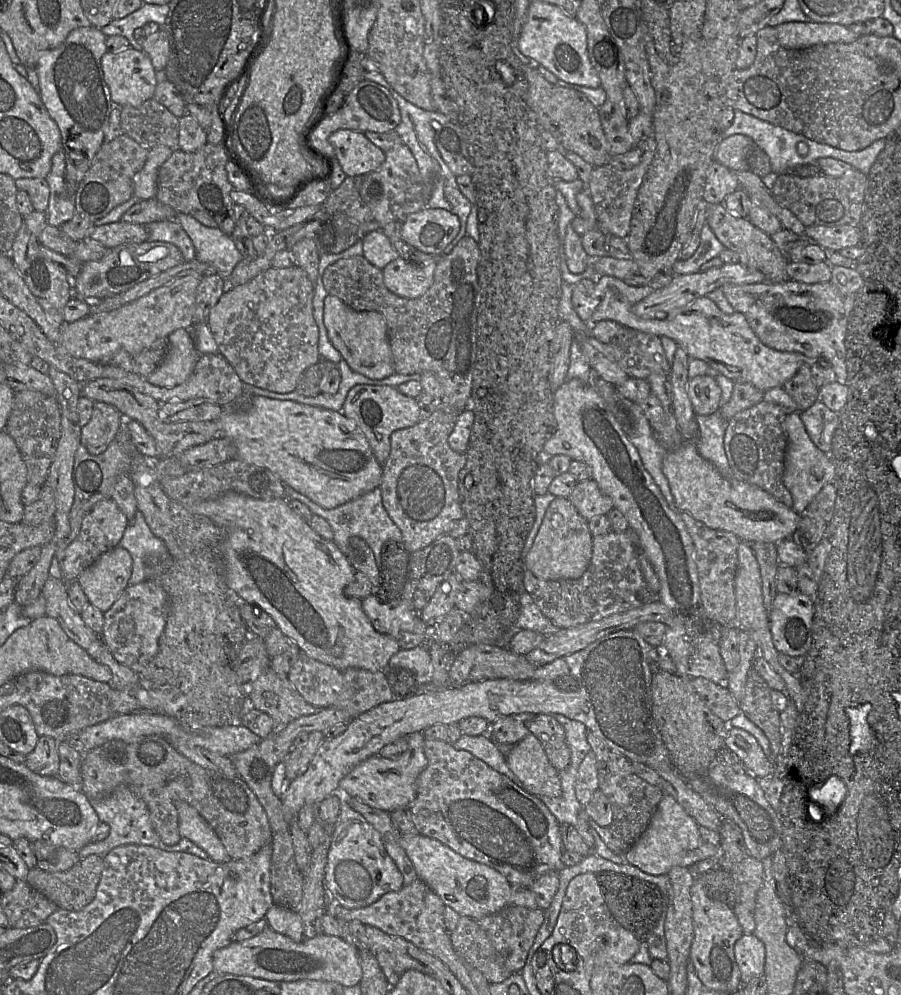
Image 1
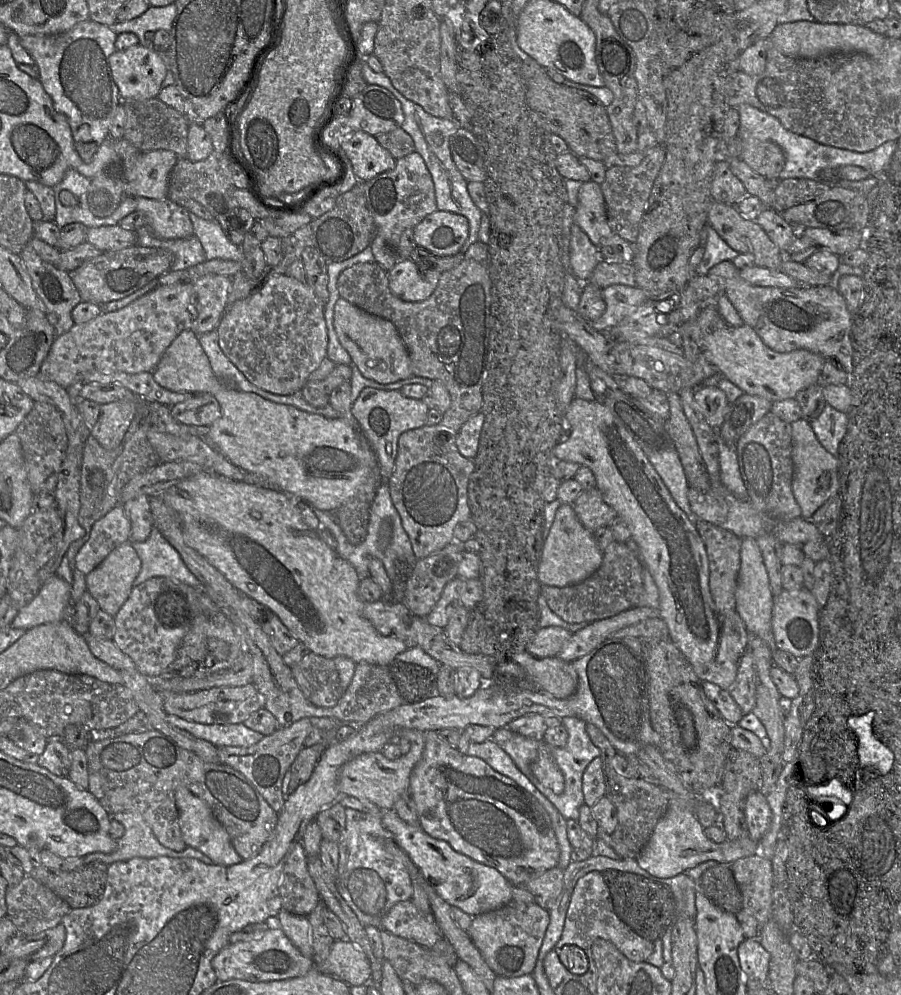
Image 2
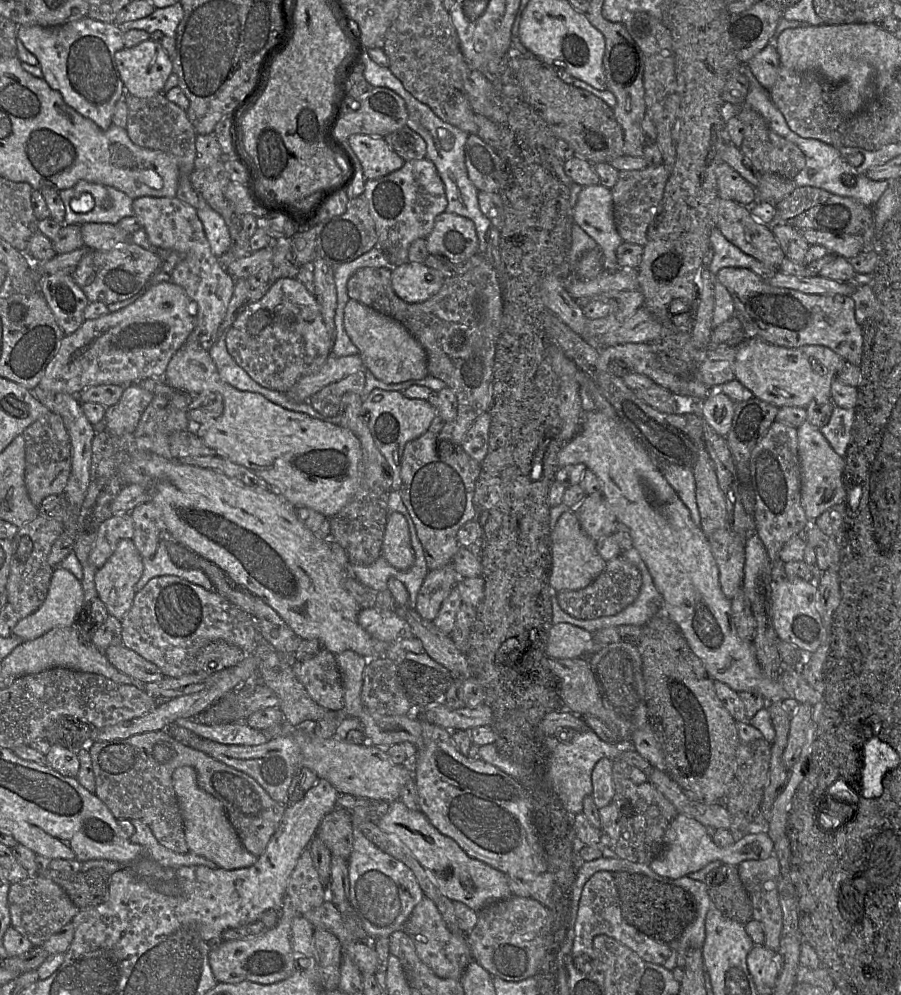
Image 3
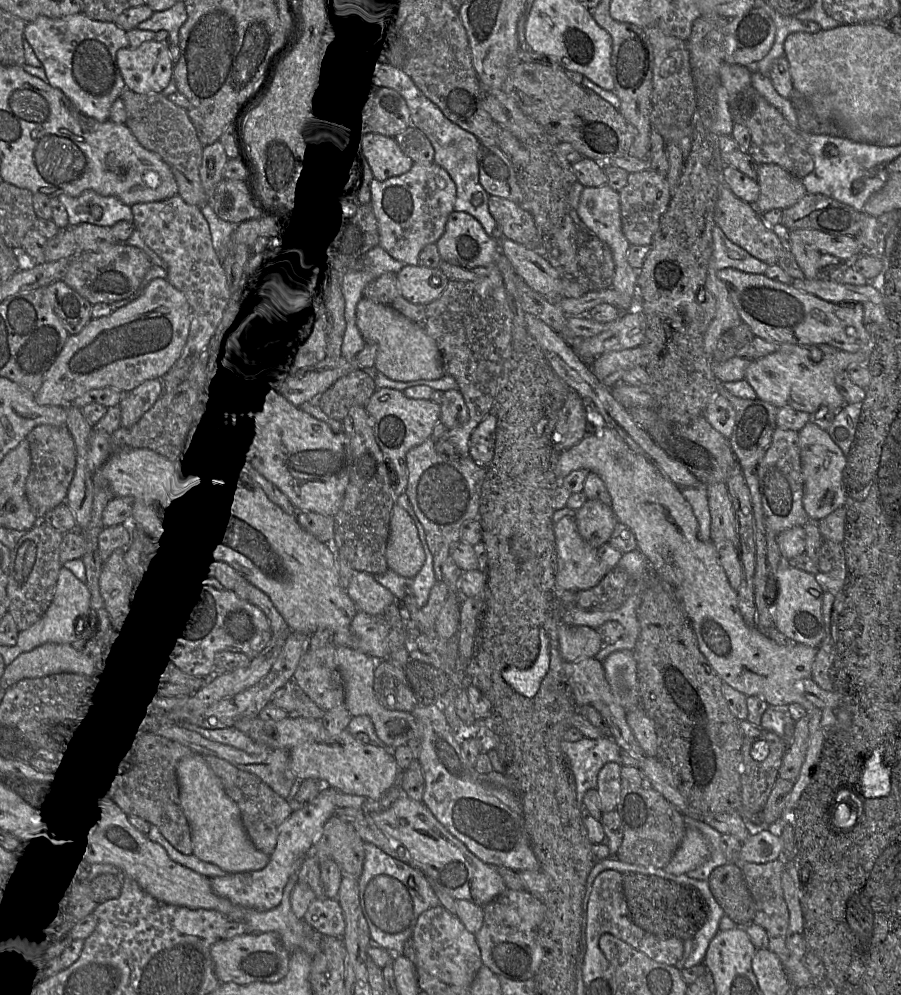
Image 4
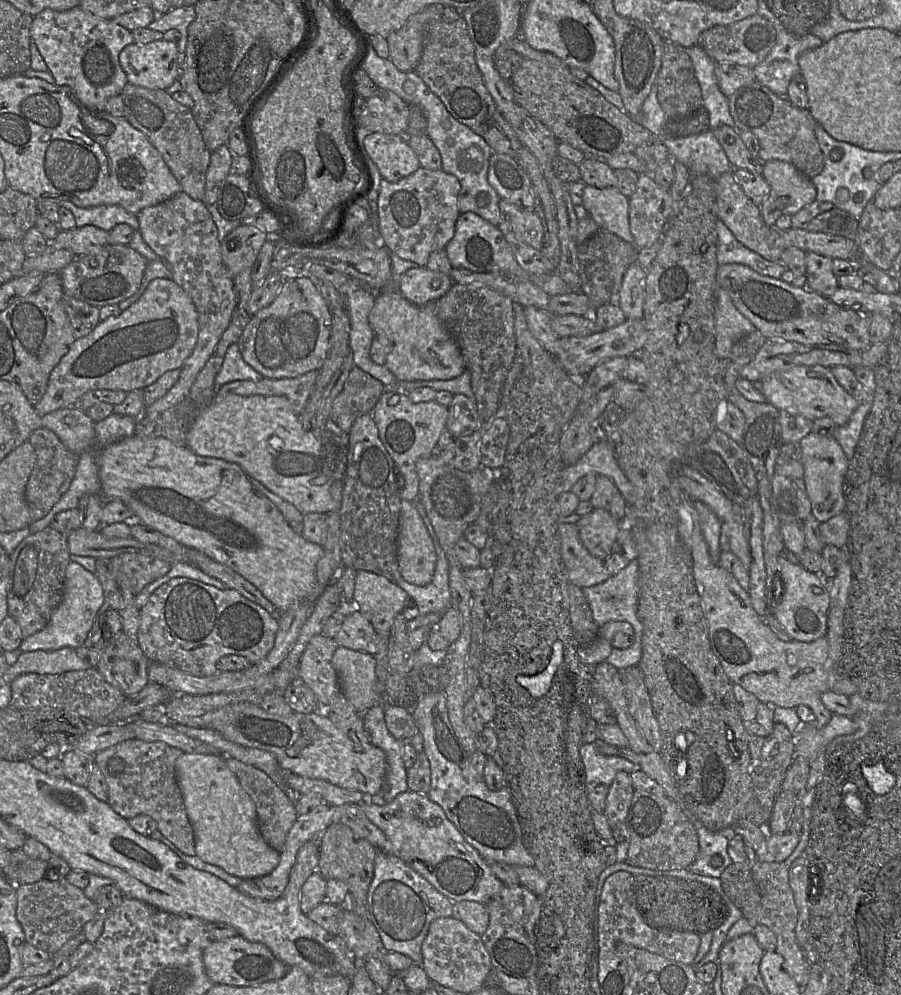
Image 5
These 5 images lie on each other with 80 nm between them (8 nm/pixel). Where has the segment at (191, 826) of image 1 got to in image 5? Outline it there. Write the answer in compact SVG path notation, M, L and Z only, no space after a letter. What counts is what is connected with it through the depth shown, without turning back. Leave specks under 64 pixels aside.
M182 754L175 762L175 777L180 788L188 819L193 828L196 855L205 863L220 867L240 879L253 879L270 874L279 864L280 853L271 848L261 836L257 825L256 807L250 796L243 790L236 776L227 767L222 755Z

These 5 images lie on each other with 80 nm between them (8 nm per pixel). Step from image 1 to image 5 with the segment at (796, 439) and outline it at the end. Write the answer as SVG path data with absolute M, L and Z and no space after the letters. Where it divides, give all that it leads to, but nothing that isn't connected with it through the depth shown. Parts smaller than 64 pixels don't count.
M810 432L800 441L804 481L811 513L822 523L846 510L844 479L849 465L842 447L833 436Z

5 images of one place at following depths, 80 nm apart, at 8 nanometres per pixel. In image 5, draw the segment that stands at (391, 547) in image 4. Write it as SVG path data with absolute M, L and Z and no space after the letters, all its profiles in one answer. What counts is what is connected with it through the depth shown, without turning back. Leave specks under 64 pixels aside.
M401 501L397 536L397 560L402 578L425 586L433 578L437 555L432 537L411 501Z

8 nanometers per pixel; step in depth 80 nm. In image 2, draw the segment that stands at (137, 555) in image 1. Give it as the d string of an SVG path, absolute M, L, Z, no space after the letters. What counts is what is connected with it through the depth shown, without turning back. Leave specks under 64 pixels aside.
M155 527L145 541L129 542L141 560L141 570L133 587L153 577L165 577L201 588L201 582L187 568L178 551Z

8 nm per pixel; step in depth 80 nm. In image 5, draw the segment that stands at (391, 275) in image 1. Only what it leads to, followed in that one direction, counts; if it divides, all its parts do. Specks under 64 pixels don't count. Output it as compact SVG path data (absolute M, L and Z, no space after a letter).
M417 267L399 277L397 290L415 305L427 305L445 295L453 284L448 275Z

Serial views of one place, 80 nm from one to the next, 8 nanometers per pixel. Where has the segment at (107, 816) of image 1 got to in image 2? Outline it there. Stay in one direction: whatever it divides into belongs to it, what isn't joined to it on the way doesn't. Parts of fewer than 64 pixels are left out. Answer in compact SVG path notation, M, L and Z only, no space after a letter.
M119 812L111 815L111 819L124 826L124 834L117 841L113 853L91 853L81 857L84 864L102 862L109 866L112 863L127 861L132 858L156 858L167 856L171 858L195 858L205 864L213 861L195 848L186 846L184 850L174 851L164 847L154 835L152 829L137 812Z

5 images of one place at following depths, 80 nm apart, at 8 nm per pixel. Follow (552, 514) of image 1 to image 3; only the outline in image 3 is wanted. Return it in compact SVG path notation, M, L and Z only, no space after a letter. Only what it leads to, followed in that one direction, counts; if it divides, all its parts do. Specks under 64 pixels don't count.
M568 510L559 517L551 533L551 550L552 567L549 584L555 592L586 588L606 567L606 561L597 551L596 542L583 531L573 510Z

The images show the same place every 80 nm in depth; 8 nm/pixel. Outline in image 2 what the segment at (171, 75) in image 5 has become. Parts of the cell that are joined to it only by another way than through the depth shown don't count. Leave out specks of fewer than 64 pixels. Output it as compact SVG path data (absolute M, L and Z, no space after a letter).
M140 44L114 52L109 65L122 101L157 97L168 72L163 57L152 47Z

